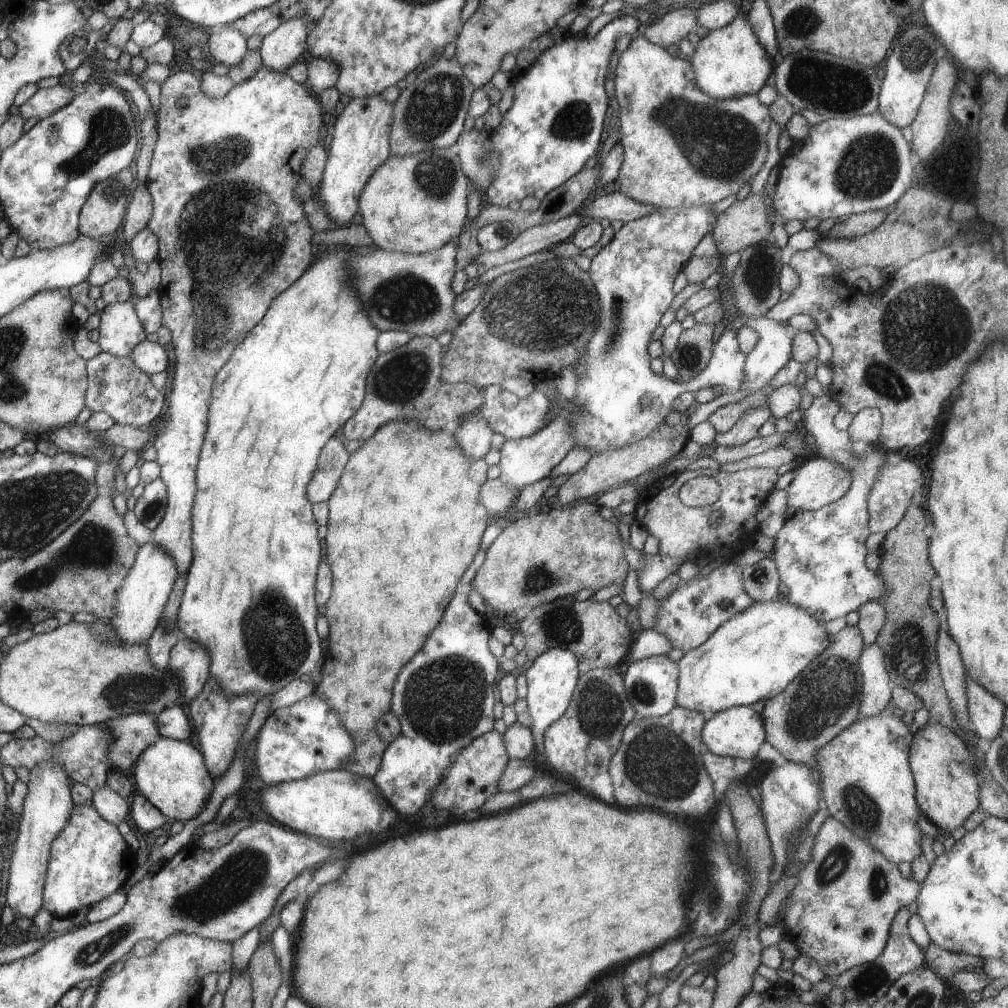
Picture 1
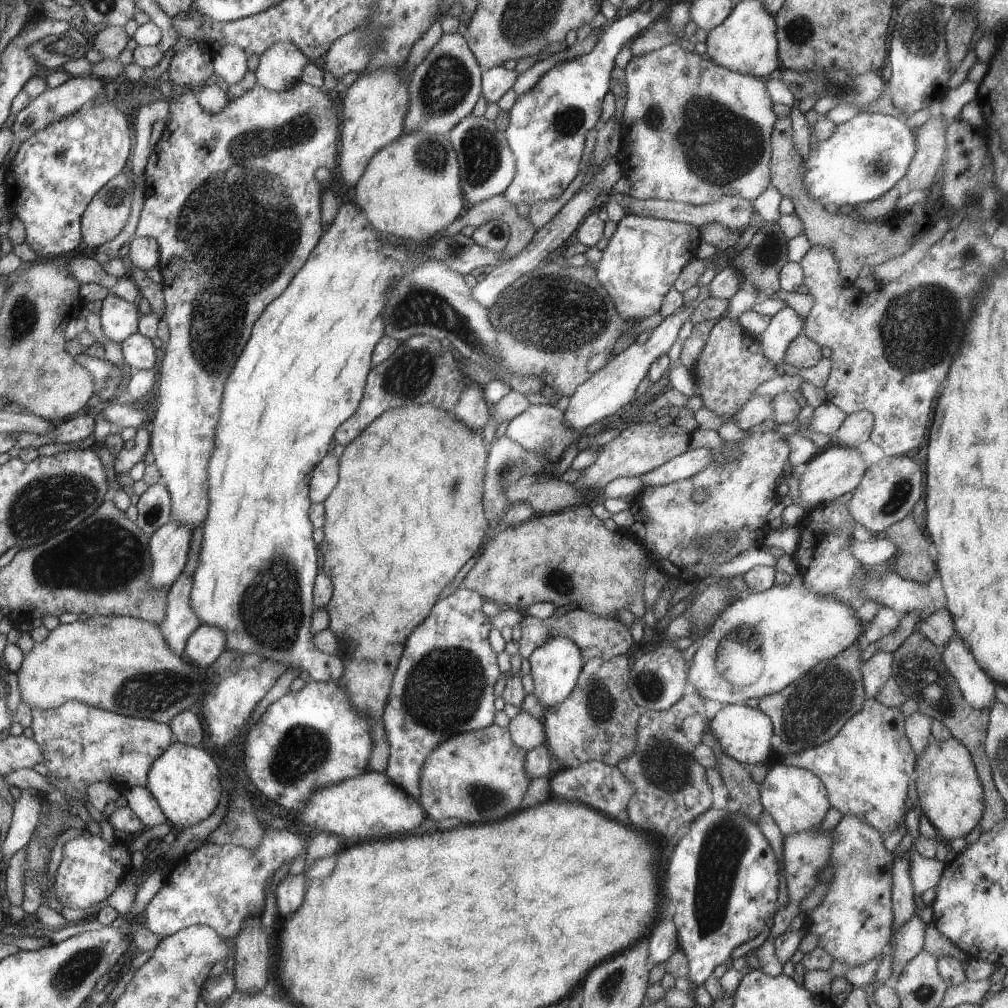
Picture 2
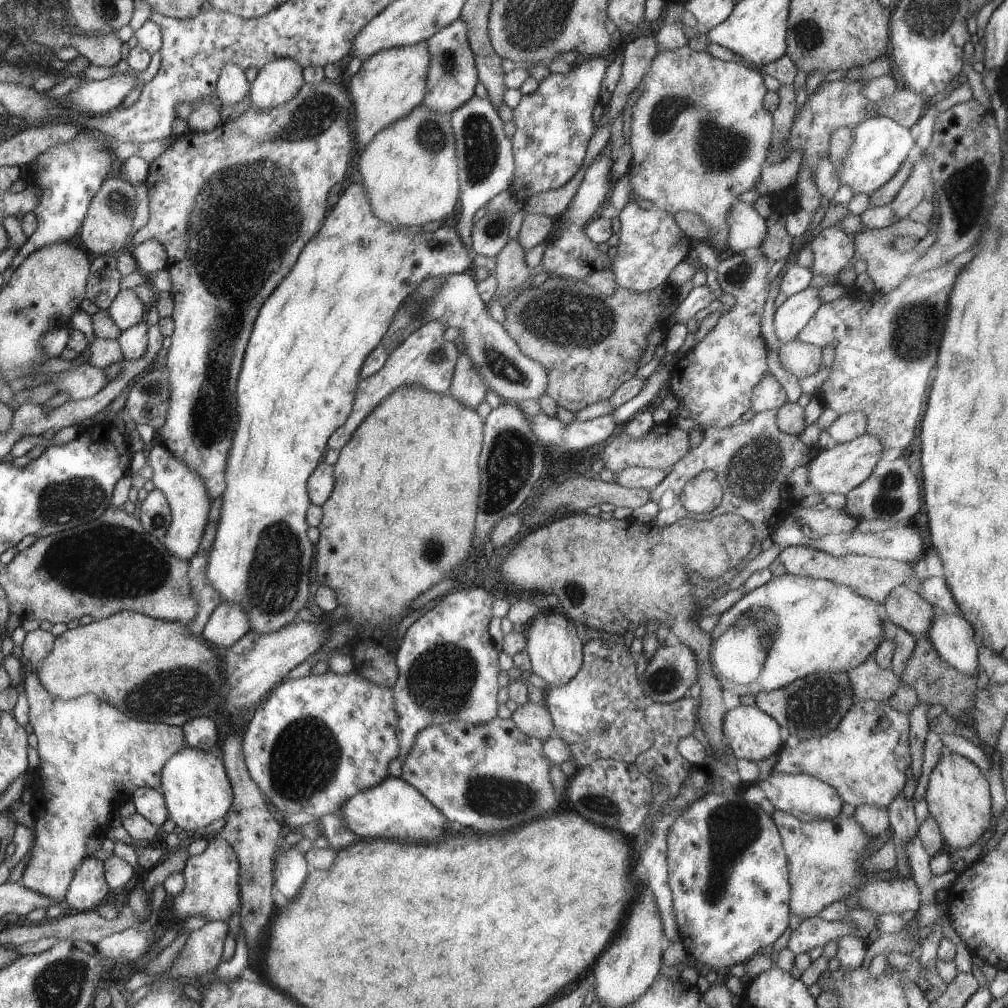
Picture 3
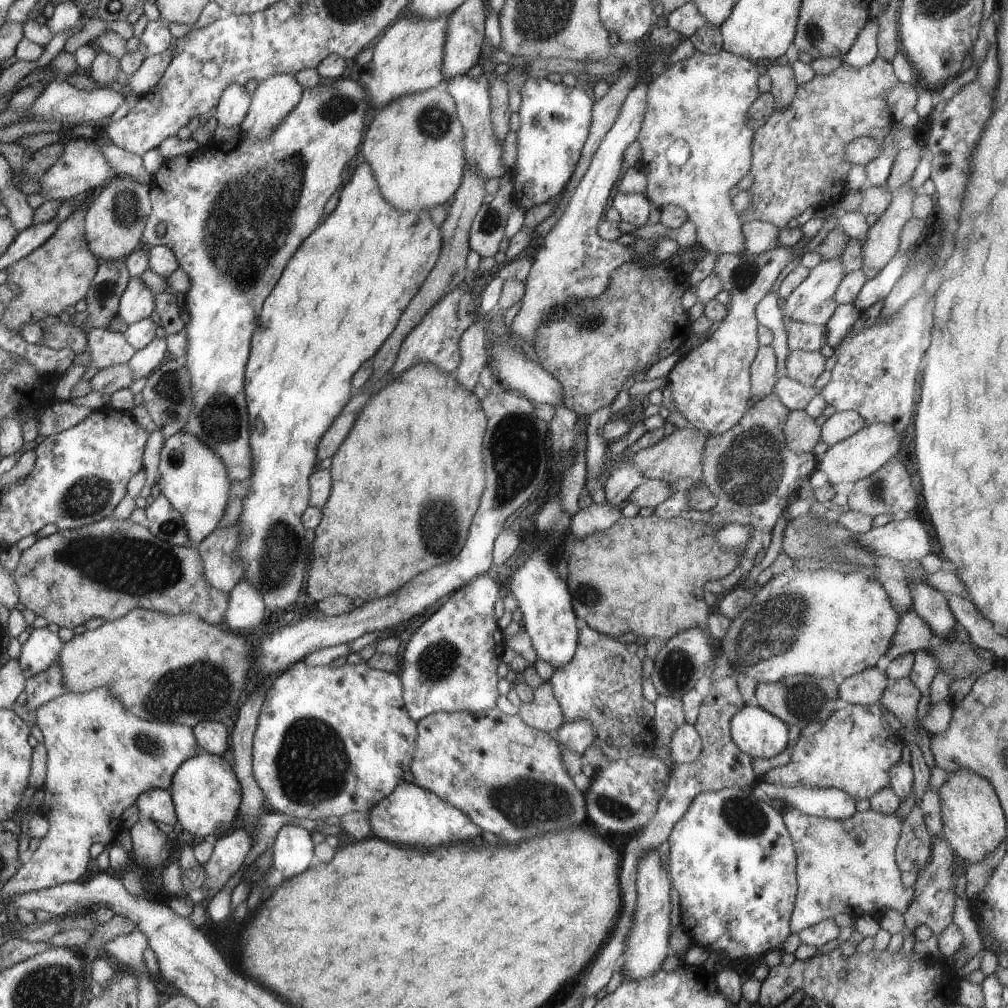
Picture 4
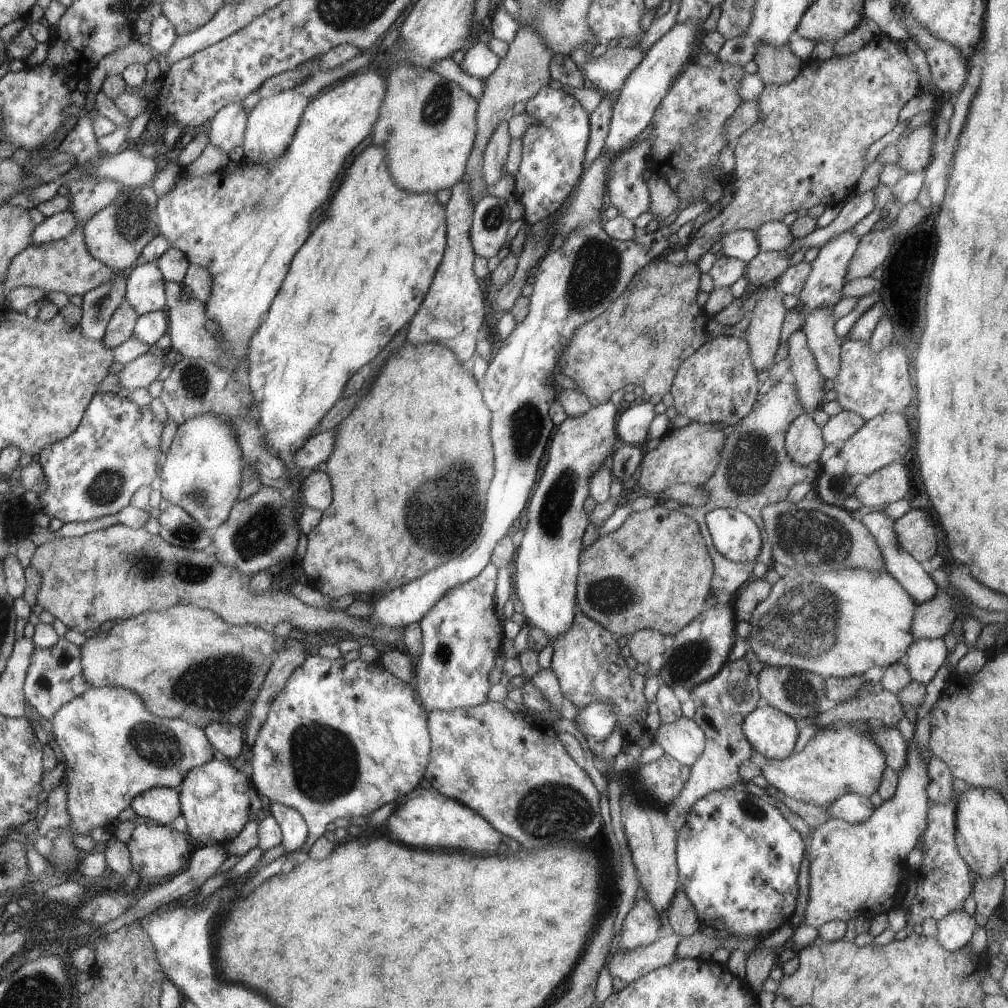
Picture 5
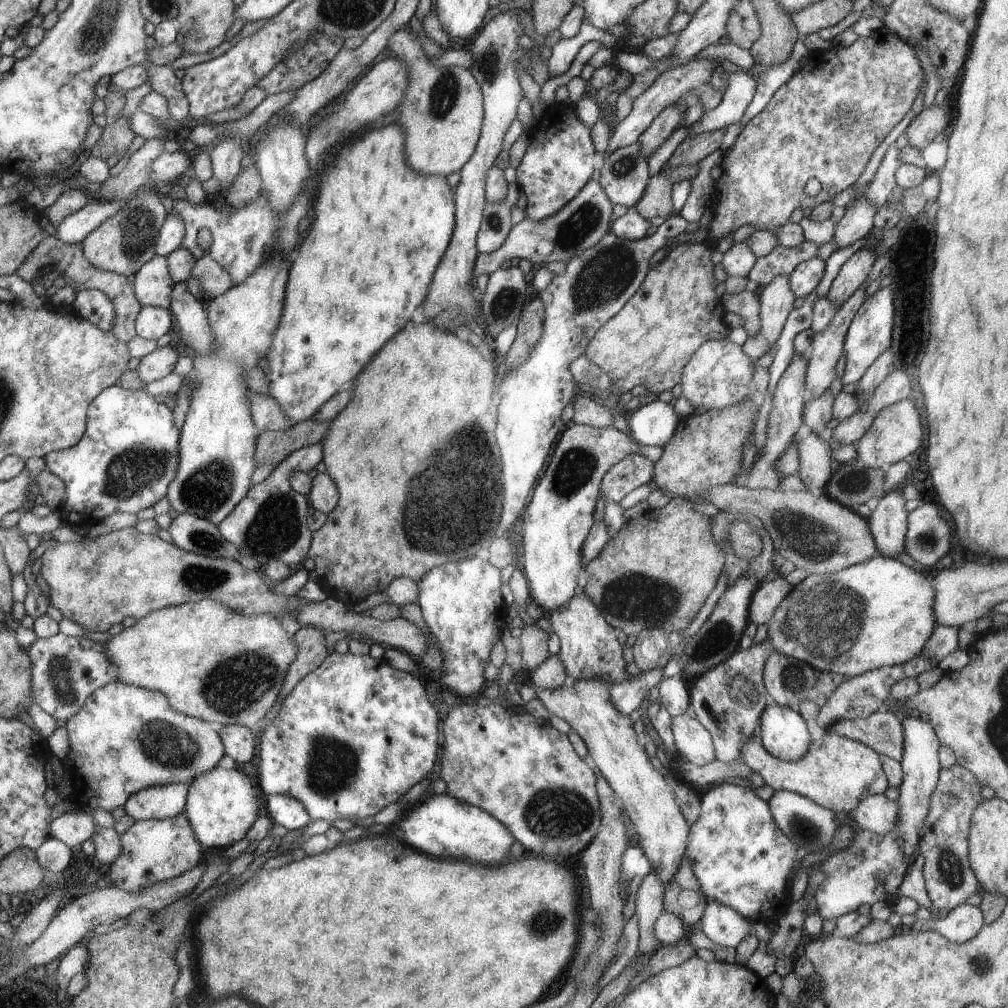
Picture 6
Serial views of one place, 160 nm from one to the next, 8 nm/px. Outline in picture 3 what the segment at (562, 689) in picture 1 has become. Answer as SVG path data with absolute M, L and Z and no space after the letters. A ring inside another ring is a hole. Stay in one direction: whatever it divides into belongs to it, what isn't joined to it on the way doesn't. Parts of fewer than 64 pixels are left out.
M544 609L530 620L523 628L527 647L525 651L532 661L531 672L534 672L547 682L548 688L566 684L581 670L582 640L578 638L579 626L569 619L562 610Z

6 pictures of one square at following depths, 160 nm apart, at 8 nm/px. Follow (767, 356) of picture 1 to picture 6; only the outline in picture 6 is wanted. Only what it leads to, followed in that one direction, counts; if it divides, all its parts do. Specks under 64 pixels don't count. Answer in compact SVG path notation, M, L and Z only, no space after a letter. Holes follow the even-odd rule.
M866 196L852 201L845 208L844 216L840 222L837 222L832 238L838 243L839 249L866 237L874 230L876 211L877 206Z

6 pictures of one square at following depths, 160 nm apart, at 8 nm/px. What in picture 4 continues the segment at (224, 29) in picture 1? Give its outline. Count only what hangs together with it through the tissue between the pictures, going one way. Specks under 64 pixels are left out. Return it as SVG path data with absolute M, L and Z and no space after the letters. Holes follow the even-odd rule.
M231 85L226 88L215 112L218 124L227 129L239 127L248 112L250 103L251 94L243 86Z

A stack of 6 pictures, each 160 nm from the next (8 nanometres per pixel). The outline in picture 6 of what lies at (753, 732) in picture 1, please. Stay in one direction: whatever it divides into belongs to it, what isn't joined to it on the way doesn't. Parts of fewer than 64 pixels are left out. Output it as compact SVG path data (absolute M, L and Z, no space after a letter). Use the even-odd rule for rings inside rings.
M778 704L764 709L758 735L763 748L783 761L800 760L812 742L799 711Z

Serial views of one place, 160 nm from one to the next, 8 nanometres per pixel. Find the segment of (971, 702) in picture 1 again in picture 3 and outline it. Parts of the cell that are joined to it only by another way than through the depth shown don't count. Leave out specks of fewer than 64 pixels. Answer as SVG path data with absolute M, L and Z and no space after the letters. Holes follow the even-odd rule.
M942 612L932 619L930 628L926 632L926 637L946 663L951 664L963 675L978 675L978 648L976 648L976 644L972 639L974 633L973 626L962 615Z

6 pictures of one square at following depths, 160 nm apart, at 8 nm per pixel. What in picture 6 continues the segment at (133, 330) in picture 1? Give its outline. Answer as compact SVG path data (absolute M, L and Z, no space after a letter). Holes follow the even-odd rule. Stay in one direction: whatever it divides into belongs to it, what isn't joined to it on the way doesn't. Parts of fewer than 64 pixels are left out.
M154 255L132 278L132 283L142 306L154 305L163 309L172 306L172 292L176 283L165 256Z

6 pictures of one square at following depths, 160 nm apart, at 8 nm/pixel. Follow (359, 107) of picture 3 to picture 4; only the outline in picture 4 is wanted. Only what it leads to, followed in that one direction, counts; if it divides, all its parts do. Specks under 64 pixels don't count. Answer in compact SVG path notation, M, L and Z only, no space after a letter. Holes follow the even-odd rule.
M403 15L392 28L374 45L372 60L362 68L359 81L365 86L369 100L379 108L385 107L404 95L443 86L445 42L448 40L448 15L425 19Z

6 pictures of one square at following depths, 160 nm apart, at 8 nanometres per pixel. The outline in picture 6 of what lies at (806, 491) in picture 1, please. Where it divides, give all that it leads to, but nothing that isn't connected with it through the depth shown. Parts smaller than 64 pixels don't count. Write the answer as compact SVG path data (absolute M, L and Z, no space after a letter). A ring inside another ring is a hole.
M908 398L883 408L875 416L868 432L856 443L858 454L856 459L868 468L888 468L902 459L910 459L915 450L922 446L922 422L914 405L914 399Z

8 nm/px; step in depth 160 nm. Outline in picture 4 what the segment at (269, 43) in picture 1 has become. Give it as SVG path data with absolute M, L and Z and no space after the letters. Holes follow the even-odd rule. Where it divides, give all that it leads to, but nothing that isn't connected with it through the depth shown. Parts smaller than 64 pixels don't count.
M293 75L269 76L251 94L248 112L239 126L240 132L247 137L268 138L301 102L303 94L302 84Z

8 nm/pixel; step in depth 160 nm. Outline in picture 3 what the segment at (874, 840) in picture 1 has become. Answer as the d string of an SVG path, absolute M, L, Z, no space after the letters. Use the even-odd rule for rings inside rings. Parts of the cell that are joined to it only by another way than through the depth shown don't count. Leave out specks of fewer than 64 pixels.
M856 701L834 730L801 740L795 748L782 746L774 773L805 774L834 787L845 803L886 807L906 784L904 771L911 764L909 715L894 710L888 701Z

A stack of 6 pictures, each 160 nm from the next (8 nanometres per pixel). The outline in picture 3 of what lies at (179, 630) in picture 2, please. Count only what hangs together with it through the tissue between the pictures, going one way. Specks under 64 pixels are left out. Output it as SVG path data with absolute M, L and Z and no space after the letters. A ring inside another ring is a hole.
M198 551L189 560L189 577L192 584L193 597L198 603L197 618L186 625L193 635L200 635L210 615L223 598L220 591L210 584L208 576L209 551Z

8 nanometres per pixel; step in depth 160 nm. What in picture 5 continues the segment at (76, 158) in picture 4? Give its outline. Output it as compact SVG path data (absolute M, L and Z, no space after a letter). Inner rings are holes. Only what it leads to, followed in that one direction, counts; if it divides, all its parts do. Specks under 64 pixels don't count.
M92 113L78 119L75 126L67 133L66 140L60 144L60 146L68 146L68 152L72 153L77 160L74 167L78 165L88 167L91 170L89 178L112 179L119 182L124 188L151 186L154 176L158 172L155 158L144 156L136 145L122 147L115 155L101 152L94 135L93 121Z

